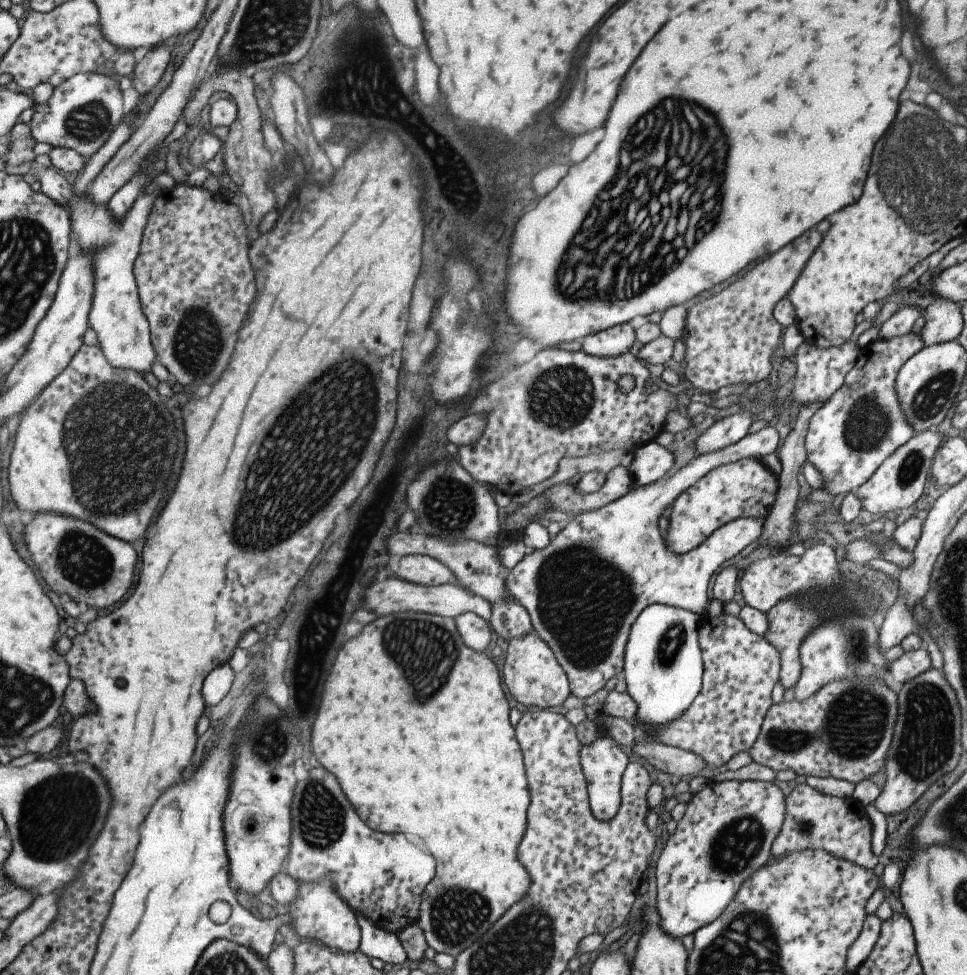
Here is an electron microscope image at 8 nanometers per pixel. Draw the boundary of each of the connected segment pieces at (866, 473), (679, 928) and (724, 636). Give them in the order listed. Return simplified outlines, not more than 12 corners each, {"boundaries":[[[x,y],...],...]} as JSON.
{"boundaries":[[[918,334],[858,348],[810,418],[806,461],[837,496],[913,436],[893,385]],[[767,781],[692,794],[653,870],[660,927],[715,920],[762,867],[785,797]],[[707,610],[691,704],[661,740],[708,768],[747,753],[771,704],[776,648]]]}

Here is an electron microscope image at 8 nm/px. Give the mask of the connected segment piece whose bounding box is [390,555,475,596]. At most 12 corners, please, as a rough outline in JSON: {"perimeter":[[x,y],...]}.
{"perimeter":[[405,555],[390,573],[405,582],[467,590],[444,564]]}

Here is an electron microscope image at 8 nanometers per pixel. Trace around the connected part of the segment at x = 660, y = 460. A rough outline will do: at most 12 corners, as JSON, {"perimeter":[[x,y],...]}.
{"perimeter":[[654,440],[636,448],[627,470],[632,488],[665,476],[673,455]]}

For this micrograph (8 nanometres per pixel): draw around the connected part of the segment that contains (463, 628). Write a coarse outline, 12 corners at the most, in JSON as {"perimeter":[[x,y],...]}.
{"perimeter":[[472,612],[452,619],[463,644],[482,652],[491,633],[488,621]]}

